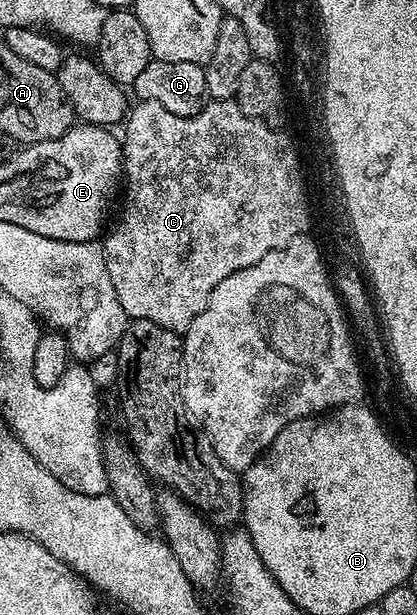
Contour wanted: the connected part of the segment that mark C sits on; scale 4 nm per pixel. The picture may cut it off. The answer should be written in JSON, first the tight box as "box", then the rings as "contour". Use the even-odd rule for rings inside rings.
{"box":[102,99,309,333],"contour":[[[209,99],[205,103],[204,109],[193,116],[170,114],[170,110],[166,110],[166,106],[160,105],[159,102],[136,100],[123,121],[123,128],[124,170],[122,180],[126,185],[122,192],[124,220],[118,221],[116,229],[112,233],[109,231],[103,237],[102,247],[106,274],[110,274],[114,294],[118,294],[118,302],[122,302],[122,310],[129,318],[158,322],[158,326],[168,328],[171,332],[183,333],[190,326],[190,322],[194,322],[194,318],[198,314],[202,314],[202,310],[206,310],[206,302],[210,302],[210,294],[214,294],[214,286],[218,286],[218,282],[222,282],[222,278],[230,278],[230,274],[234,274],[238,270],[246,270],[246,266],[254,266],[254,262],[266,258],[266,254],[284,248],[291,240],[303,237],[307,233],[309,217],[308,211],[304,207],[304,201],[309,193],[300,188],[295,162],[300,152],[294,145],[288,147],[287,140],[281,139],[281,136],[272,135],[267,128],[261,127],[261,124],[244,119],[244,116],[237,112],[236,107],[232,107],[232,104],[225,100]]]}

